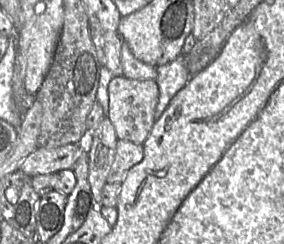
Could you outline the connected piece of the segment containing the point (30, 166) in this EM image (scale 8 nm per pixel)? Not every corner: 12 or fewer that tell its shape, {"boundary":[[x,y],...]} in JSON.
{"boundary":[[82,144],[36,148],[19,166],[33,177],[73,168]]}

